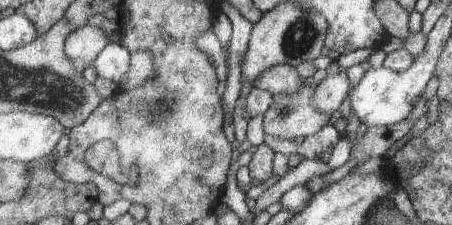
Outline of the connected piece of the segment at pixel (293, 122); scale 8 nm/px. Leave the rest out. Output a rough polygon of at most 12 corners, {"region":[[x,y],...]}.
{"region":[[319,83],[277,94],[264,114],[266,135],[315,136],[329,114],[315,108]]}

